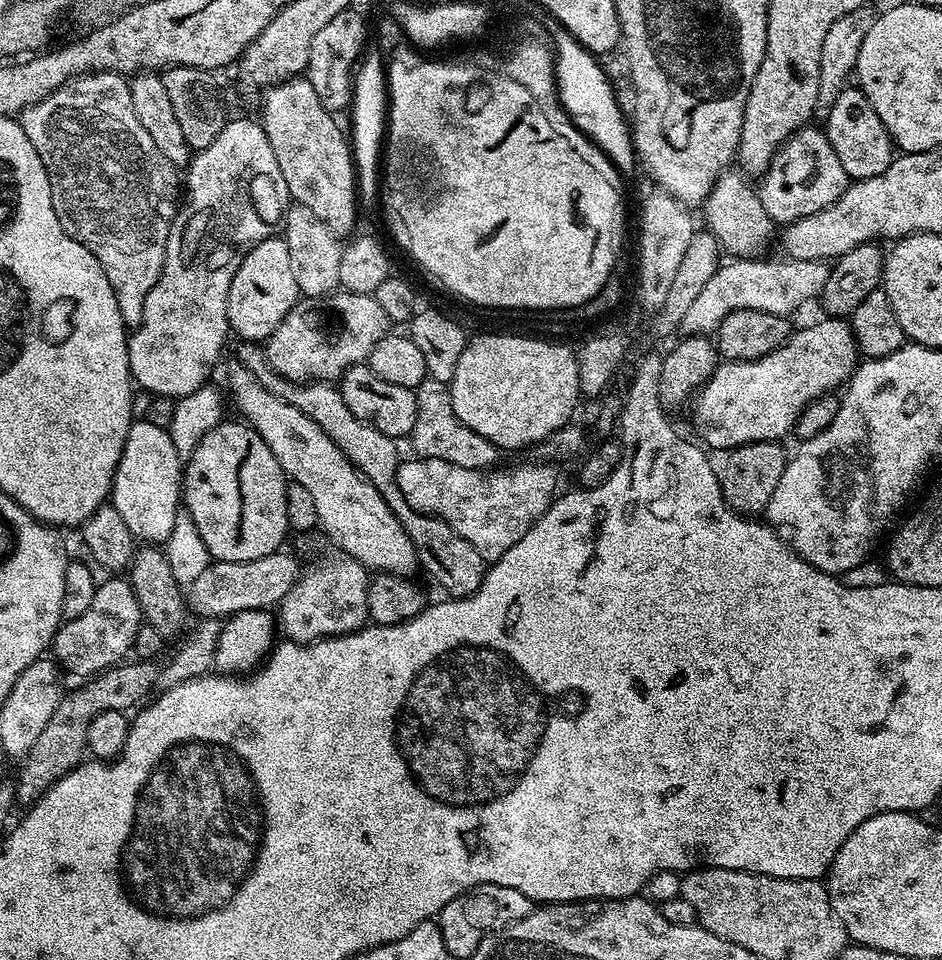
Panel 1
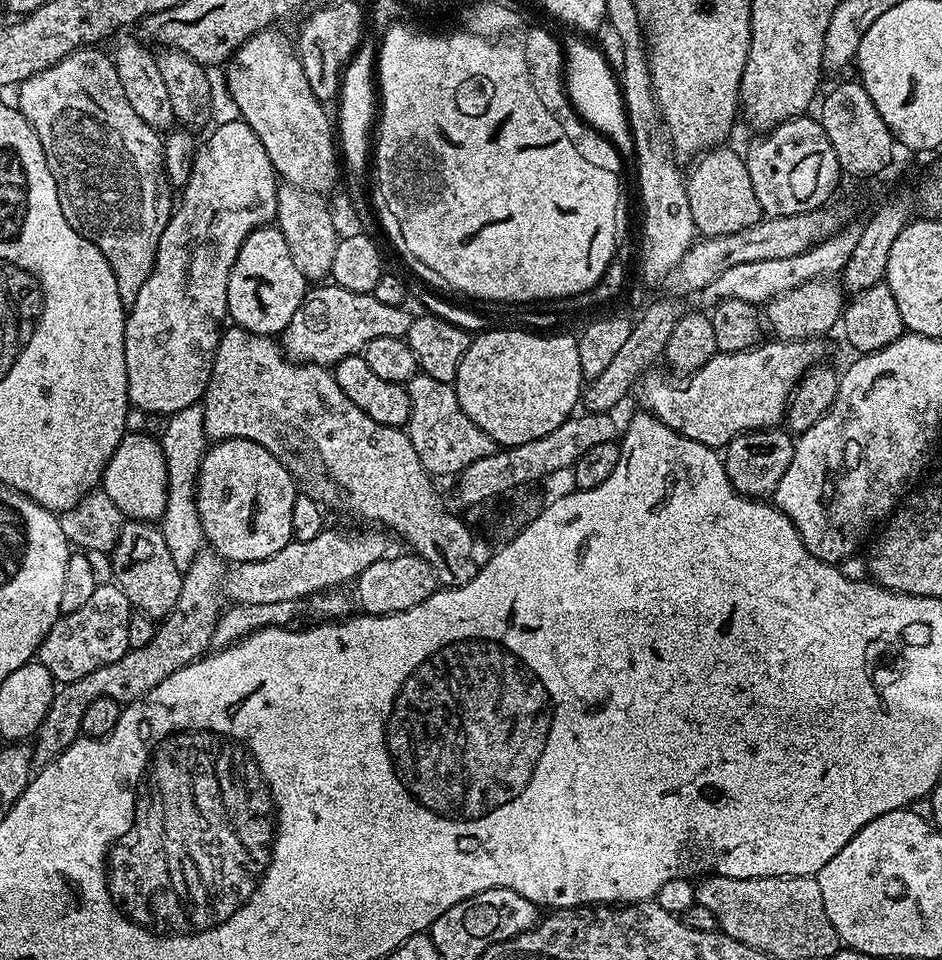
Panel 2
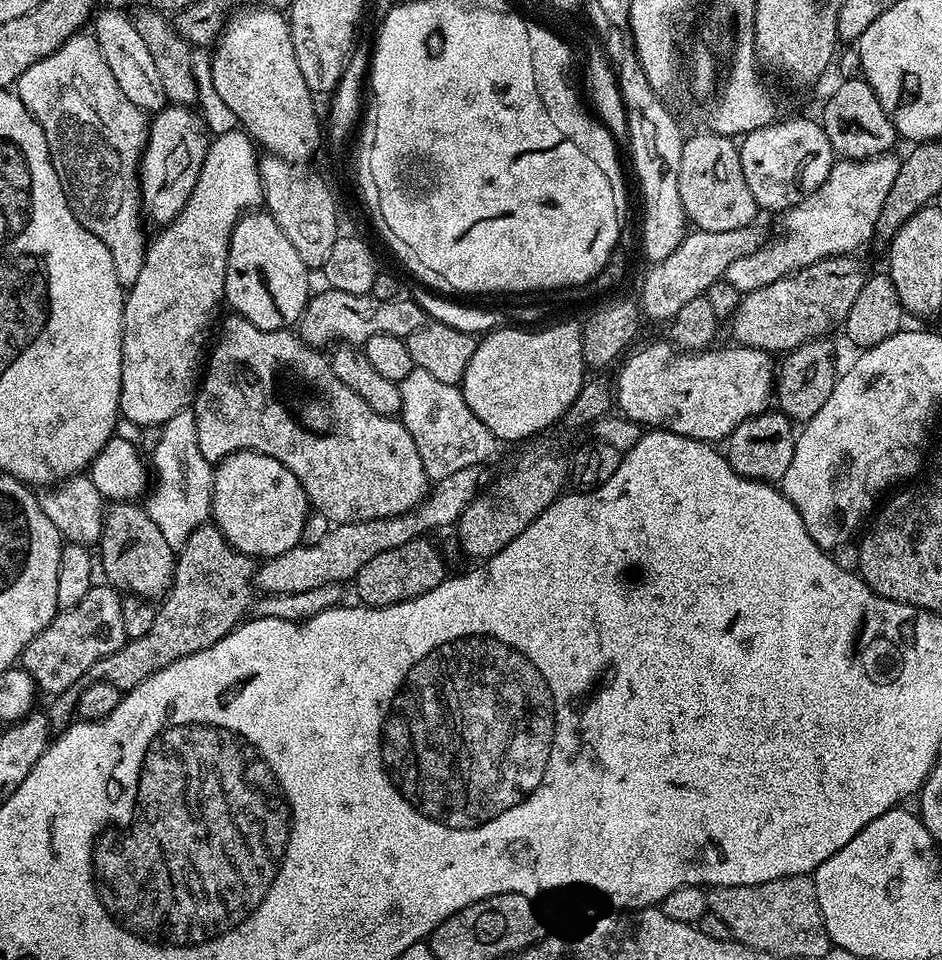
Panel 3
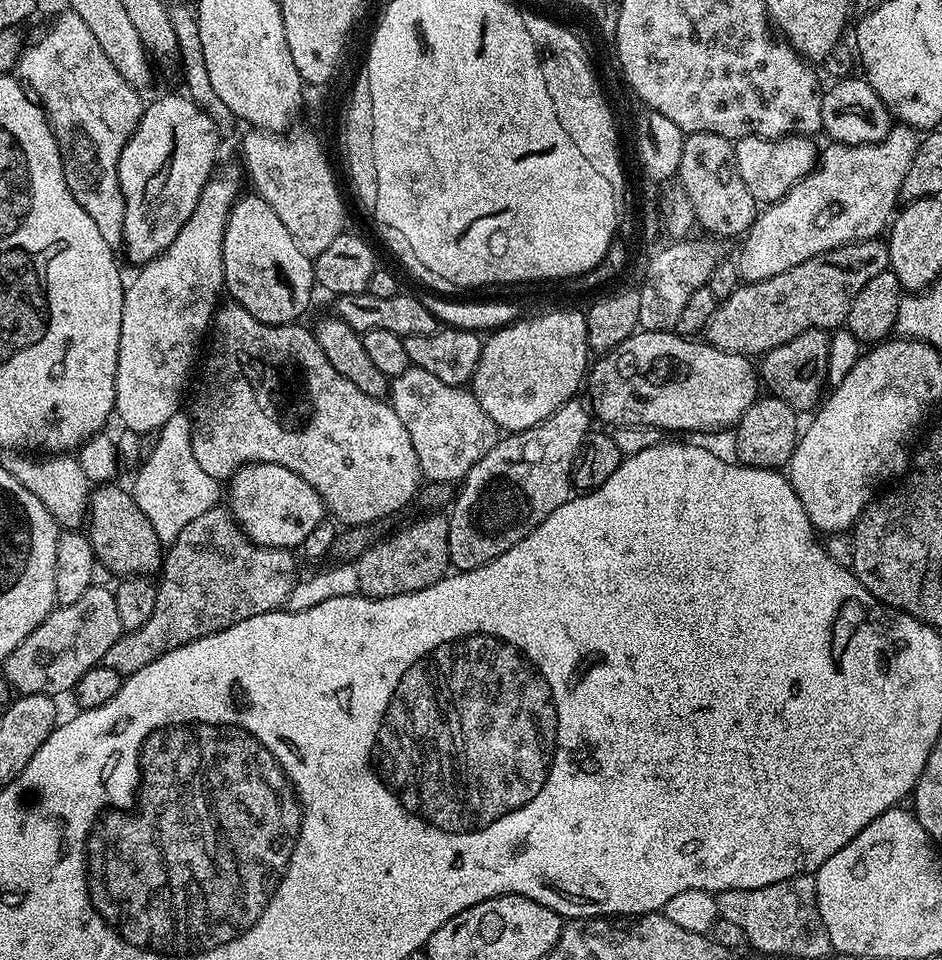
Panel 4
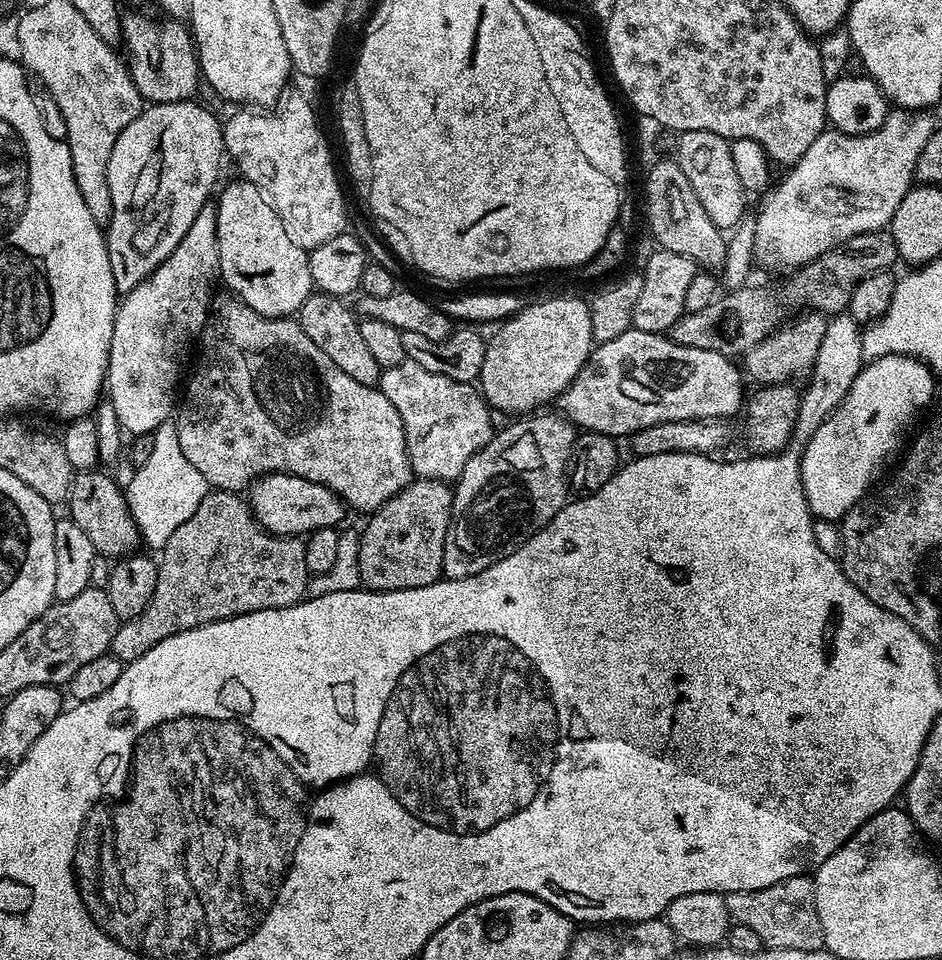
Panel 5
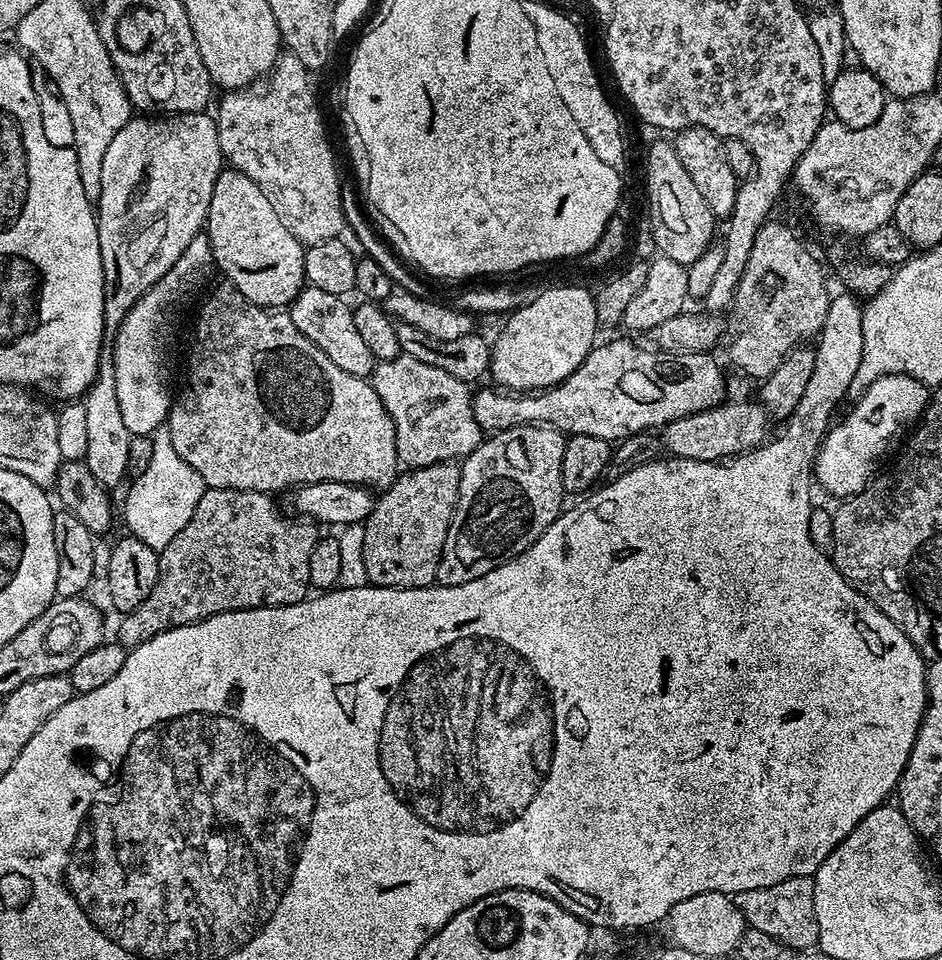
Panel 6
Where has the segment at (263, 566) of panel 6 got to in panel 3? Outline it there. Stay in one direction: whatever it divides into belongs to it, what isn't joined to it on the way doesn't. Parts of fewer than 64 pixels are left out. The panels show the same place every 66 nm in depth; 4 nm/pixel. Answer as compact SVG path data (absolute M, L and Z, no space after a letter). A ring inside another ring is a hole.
M206 522L194 534L190 534L187 544L179 549L176 558L176 569L168 593L159 601L156 617L150 626L150 634L142 634L142 638L134 638L125 642L117 652L94 662L90 670L86 670L84 680L105 680L116 688L127 690L137 688L146 678L150 678L158 670L173 664L178 658L186 658L190 654L198 654L198 650L206 650L214 646L226 634L235 630L249 615L254 603L254 560L242 554L226 542L226 538L216 529L216 525Z

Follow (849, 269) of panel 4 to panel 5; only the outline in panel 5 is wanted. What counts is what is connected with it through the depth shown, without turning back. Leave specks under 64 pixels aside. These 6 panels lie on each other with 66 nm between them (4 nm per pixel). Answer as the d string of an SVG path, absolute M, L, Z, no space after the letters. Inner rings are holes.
M891 231L858 234L836 248L831 248L817 260L811 260L809 264L793 271L789 275L792 277L784 284L784 300L776 296L772 288L745 286L725 291L713 304L706 306L706 310L685 312L680 316L670 330L670 339L682 346L694 346L698 350L714 350L733 358L743 357L744 353L776 331L785 319L784 312L807 306L825 314L843 313L849 307L852 289L856 284L876 272L895 269L899 260L898 246L894 246Z

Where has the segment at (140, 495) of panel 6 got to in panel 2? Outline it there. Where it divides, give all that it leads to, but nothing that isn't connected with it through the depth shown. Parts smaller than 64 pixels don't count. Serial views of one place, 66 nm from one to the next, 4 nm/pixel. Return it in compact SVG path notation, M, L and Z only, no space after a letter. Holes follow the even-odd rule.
M191 404L186 406L186 410L178 410L173 416L167 417L162 443L168 471L168 501L158 527L166 538L166 546L170 546L170 554L178 558L191 558L206 544L196 505L196 476L200 473L200 457L206 448L203 407Z

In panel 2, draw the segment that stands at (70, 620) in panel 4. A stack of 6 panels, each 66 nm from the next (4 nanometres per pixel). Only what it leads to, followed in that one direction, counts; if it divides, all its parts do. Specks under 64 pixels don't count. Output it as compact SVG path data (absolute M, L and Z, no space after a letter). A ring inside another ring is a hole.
M116 583L96 586L86 606L78 606L78 610L63 613L54 622L54 626L40 643L40 664L50 670L57 685L63 686L82 678L82 674L90 674L90 670L98 670L98 666L118 662L118 658L125 656L129 649L126 637L132 615L132 603Z

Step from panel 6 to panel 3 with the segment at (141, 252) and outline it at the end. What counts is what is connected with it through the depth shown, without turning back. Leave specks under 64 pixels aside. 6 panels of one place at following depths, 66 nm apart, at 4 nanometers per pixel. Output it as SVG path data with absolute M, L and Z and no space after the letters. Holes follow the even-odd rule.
M166 106L151 117L148 142L140 158L142 212L159 226L166 226L186 206L210 143L210 133L200 114L188 106Z

